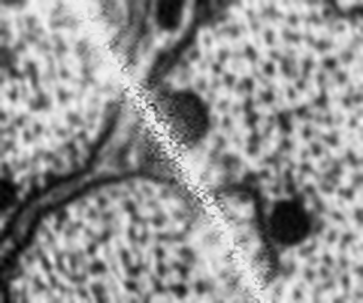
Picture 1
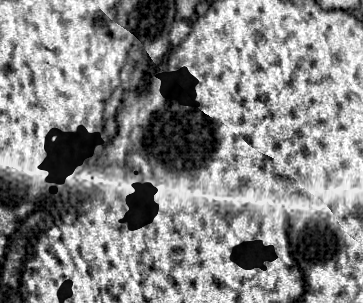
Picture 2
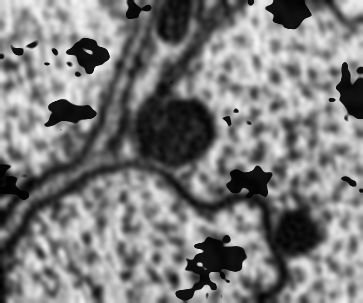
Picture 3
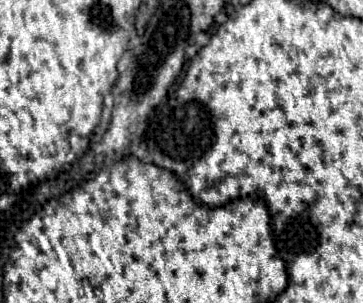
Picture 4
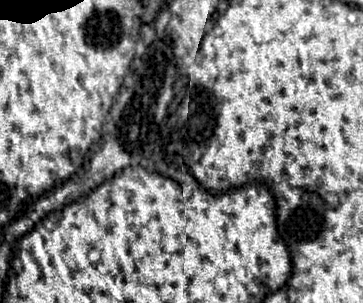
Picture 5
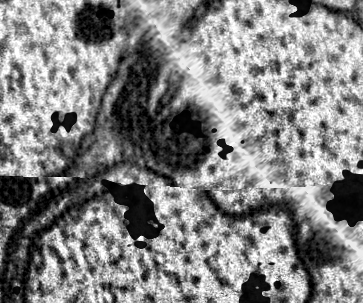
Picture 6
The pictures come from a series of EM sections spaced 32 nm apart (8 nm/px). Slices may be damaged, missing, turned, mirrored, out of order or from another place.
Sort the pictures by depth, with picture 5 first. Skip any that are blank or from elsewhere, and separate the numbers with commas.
5, 6, 4, 2, 3, 1

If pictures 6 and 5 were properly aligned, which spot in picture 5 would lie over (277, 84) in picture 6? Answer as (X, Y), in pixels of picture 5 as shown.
(298, 78)

